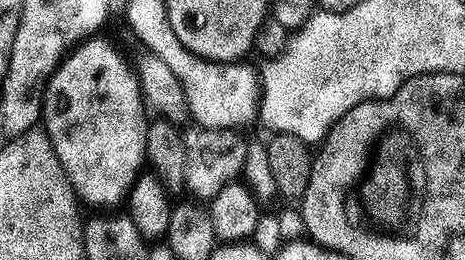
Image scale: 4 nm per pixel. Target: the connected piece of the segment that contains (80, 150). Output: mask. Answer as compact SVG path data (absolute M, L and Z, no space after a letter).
M87 38L77 45L63 59L62 63L50 73L48 79L45 81L46 93L43 94L42 100L40 99L40 124L46 133L46 137L50 140L52 150L56 154L56 158L60 162L62 172L66 175L66 183L69 184L71 193L79 201L82 200L86 204L91 204L94 208L110 208L113 204L121 205L125 201L130 187L133 186L136 177L139 175L140 169L143 167L144 157L146 155L146 129L148 127L148 119L142 113L144 109L144 97L142 89L138 87L138 78L133 67L130 68L126 65L126 60L109 44L106 40L98 40L99 38Z

